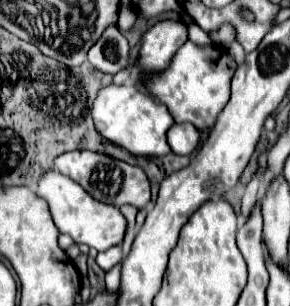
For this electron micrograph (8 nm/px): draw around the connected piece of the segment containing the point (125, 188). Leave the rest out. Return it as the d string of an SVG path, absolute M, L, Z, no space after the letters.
M73 150L73 152L65 152L55 160L55 168L69 176L71 180L75 180L77 184L81 184L95 200L101 200L105 204L113 204L113 206L123 206L123 204L133 204L137 208L145 208L151 192L149 192L149 180L145 176L145 172L137 166L131 166L127 162L115 160L107 154L99 154L99 152L89 152L89 150Z

